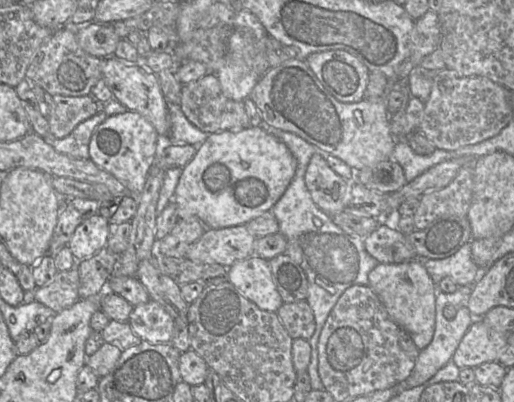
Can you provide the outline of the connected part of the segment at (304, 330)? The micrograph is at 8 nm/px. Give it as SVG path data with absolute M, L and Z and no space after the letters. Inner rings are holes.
M306 300L284 303L276 312L292 339L309 340L315 331L315 318Z

